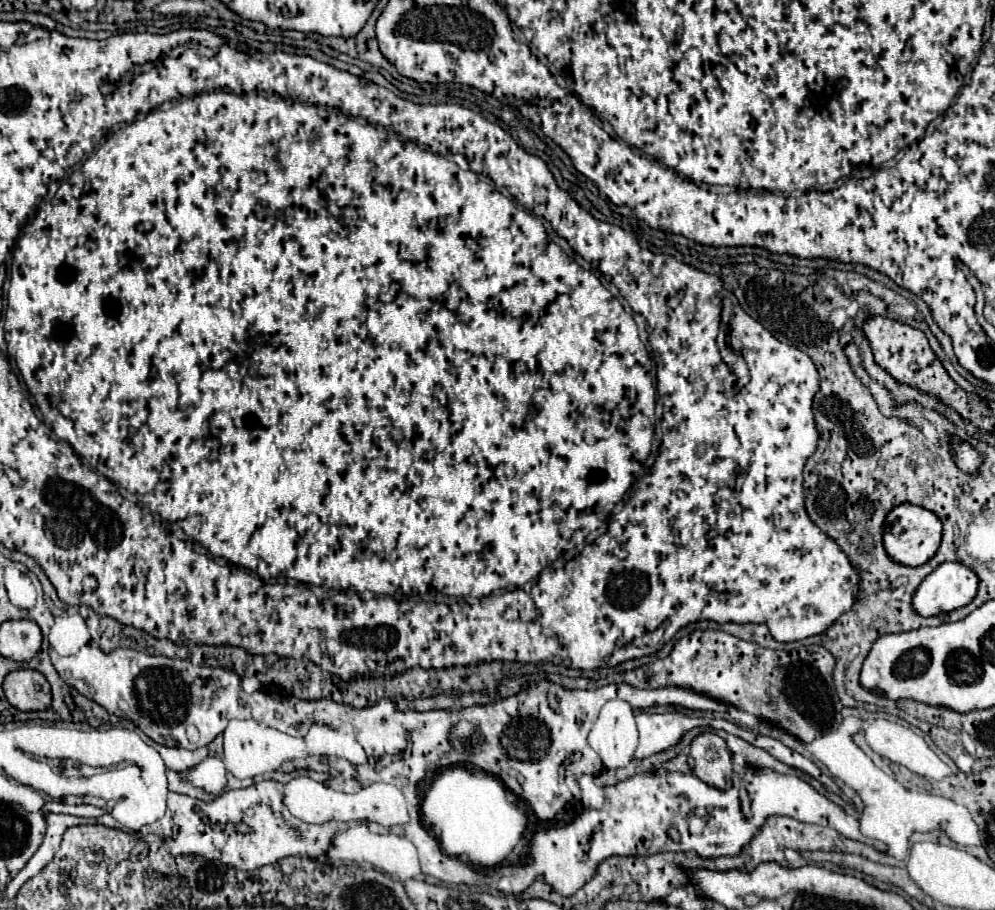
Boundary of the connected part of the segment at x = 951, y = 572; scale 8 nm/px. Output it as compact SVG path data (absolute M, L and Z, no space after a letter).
M944 562L932 574L928 574L924 582L918 586L912 598L912 606L920 616L938 616L940 612L952 612L956 608L968 606L976 598L976 588L978 588L978 576L972 568L960 562Z

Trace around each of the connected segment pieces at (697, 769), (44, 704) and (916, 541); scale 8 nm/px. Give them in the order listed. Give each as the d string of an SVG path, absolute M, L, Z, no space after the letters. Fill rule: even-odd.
M702 732L690 744L688 762L692 772L706 784L726 790L732 776L732 754L716 732Z
M20 668L4 678L4 694L18 710L46 710L50 706L48 680L30 668Z
M900 504L888 514L884 528L886 528L884 546L888 556L894 562L900 562L906 566L920 566L920 564L926 564L940 548L940 540L942 540L940 518L926 508L920 508L914 504Z

